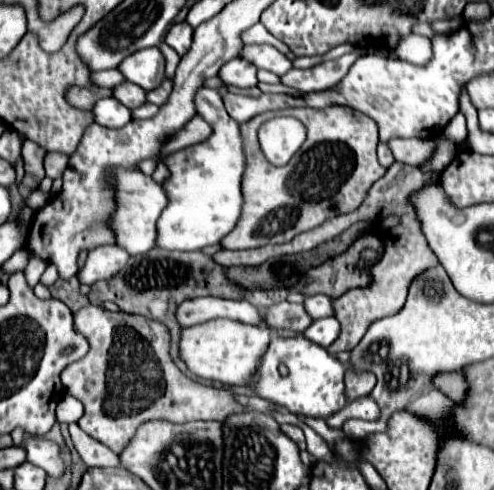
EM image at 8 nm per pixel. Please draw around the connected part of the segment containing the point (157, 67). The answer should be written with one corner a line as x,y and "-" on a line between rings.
149,47
127,57
119,69
127,81
143,87
145,91
151,91
157,89
165,79
165,57
159,47

